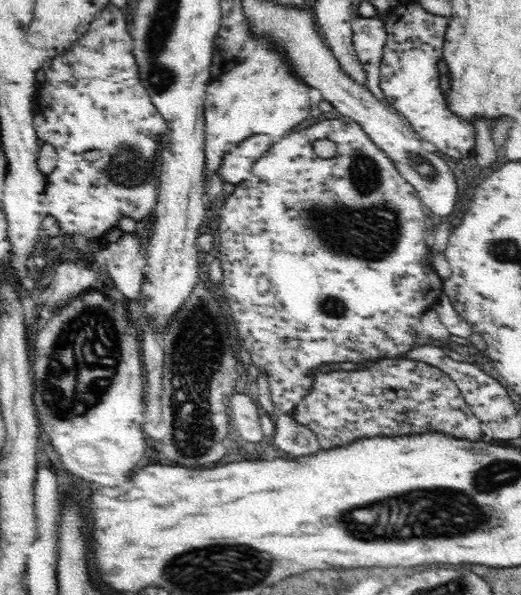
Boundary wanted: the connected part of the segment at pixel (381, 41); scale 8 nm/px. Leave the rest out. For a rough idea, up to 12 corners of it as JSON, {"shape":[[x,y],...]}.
{"shape":[[381,19],[352,21],[368,89],[385,100],[380,63],[388,33]]}

